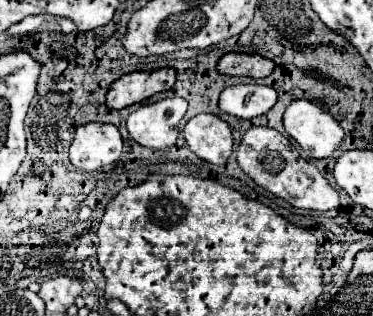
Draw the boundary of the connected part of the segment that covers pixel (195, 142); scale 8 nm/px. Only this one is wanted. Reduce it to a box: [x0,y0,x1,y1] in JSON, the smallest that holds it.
[184,114,232,164]

